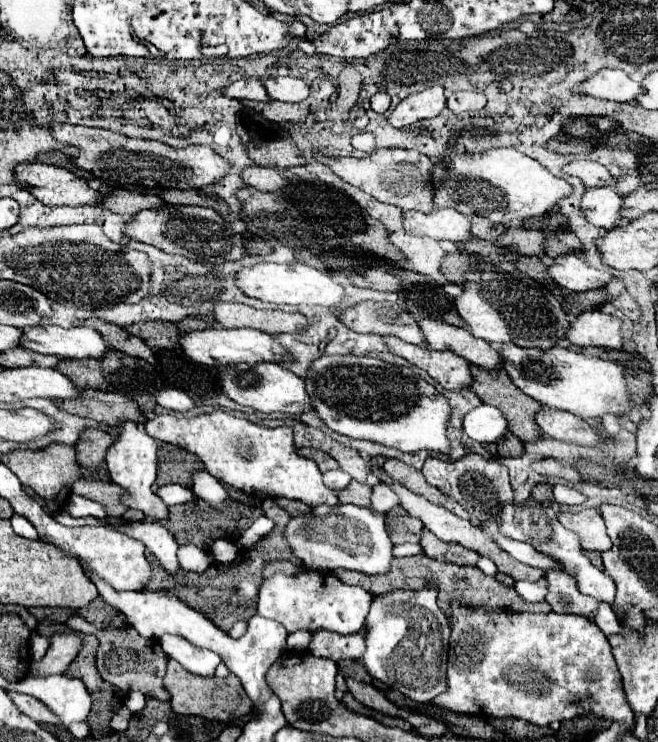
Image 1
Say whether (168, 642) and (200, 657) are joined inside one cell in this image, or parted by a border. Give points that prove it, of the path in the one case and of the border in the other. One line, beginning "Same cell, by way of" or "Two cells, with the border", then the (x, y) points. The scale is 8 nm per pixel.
Same cell, by way of (184, 658)

